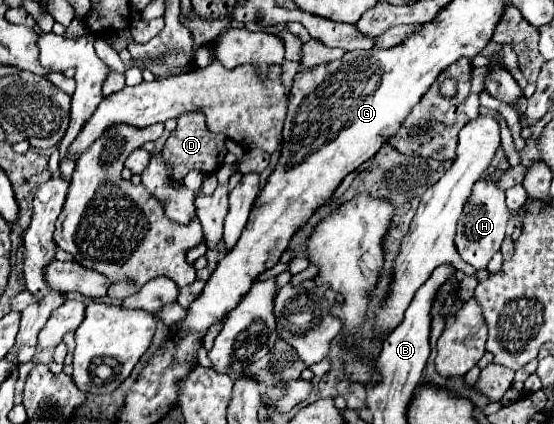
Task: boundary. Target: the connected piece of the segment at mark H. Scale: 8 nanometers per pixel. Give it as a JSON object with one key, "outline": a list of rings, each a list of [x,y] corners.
{"outline":[[[487,176],[473,188],[473,194],[465,206],[465,214],[461,222],[457,224],[457,250],[461,258],[471,264],[475,270],[485,270],[493,254],[501,248],[501,242],[505,238],[505,228],[509,220],[509,208],[505,206],[505,192],[495,186],[495,182]]]}

